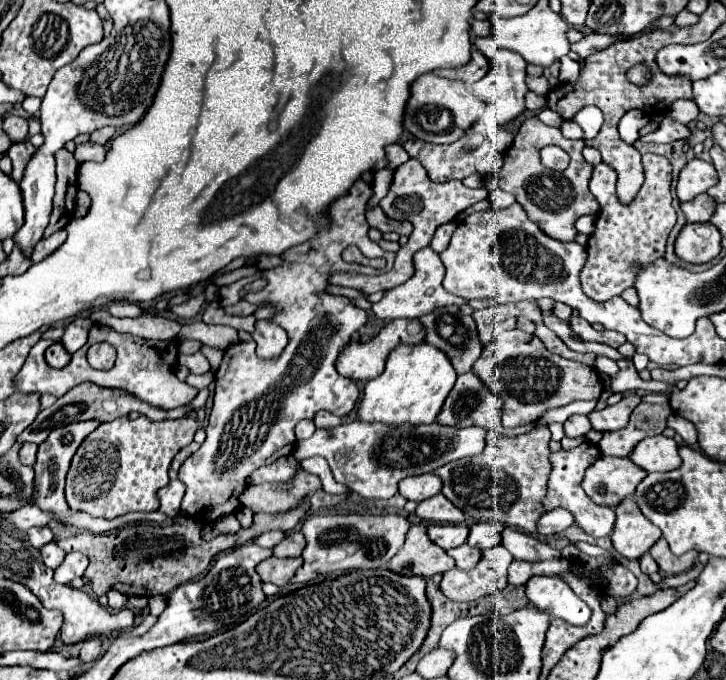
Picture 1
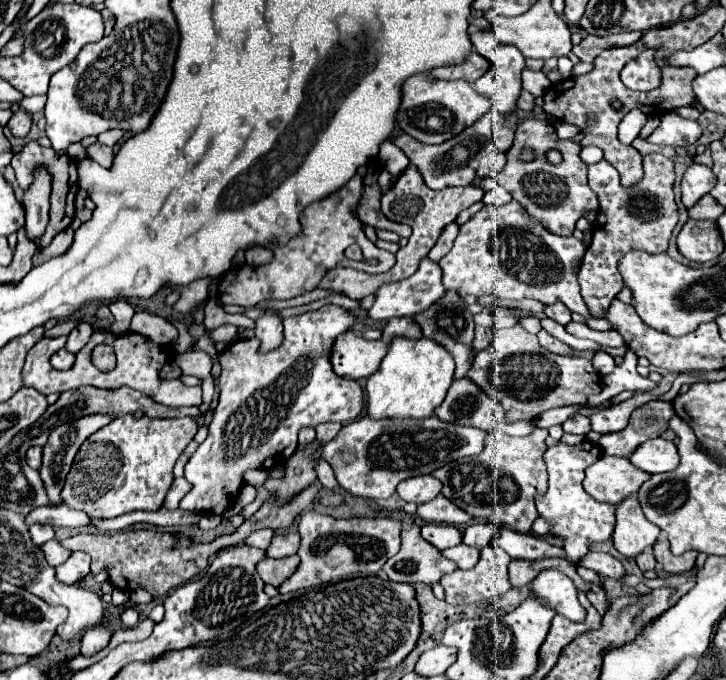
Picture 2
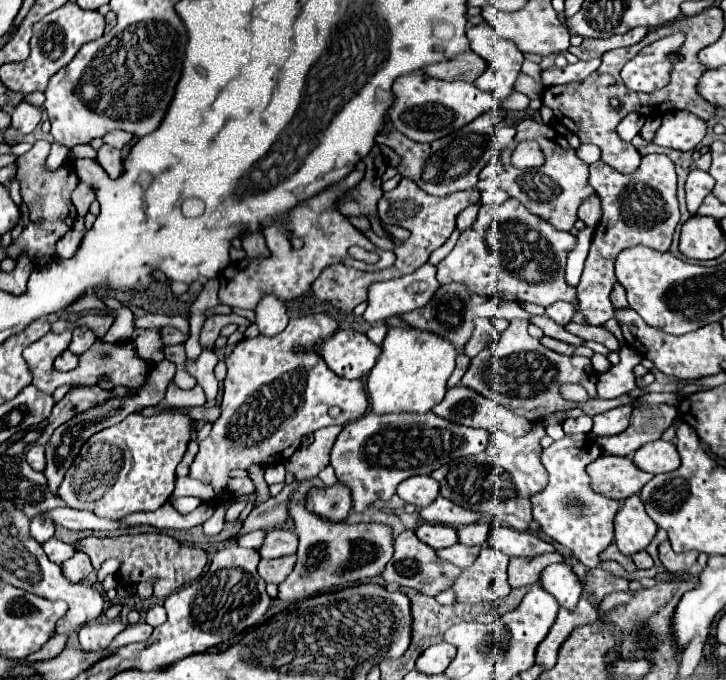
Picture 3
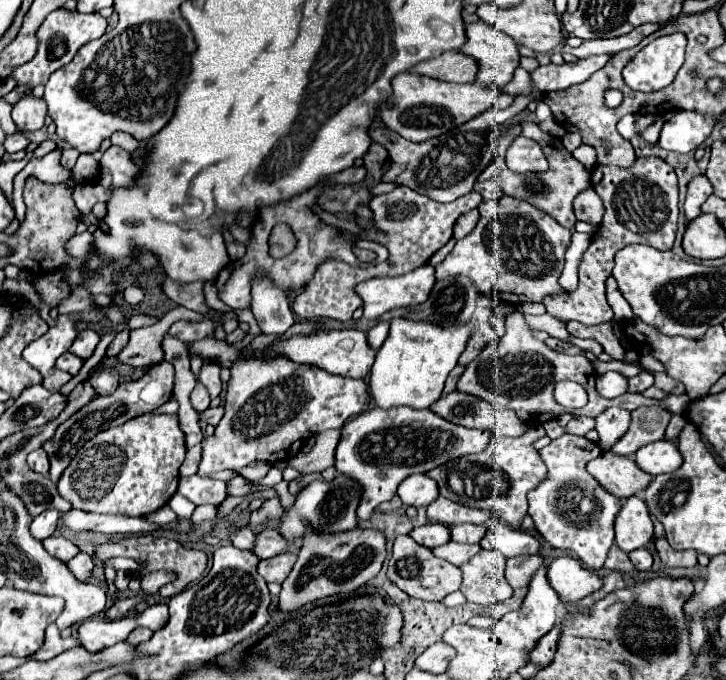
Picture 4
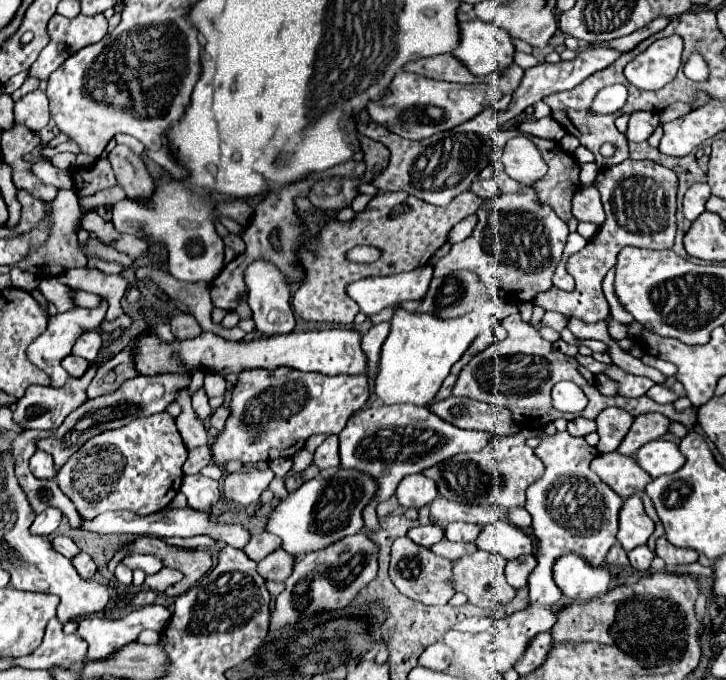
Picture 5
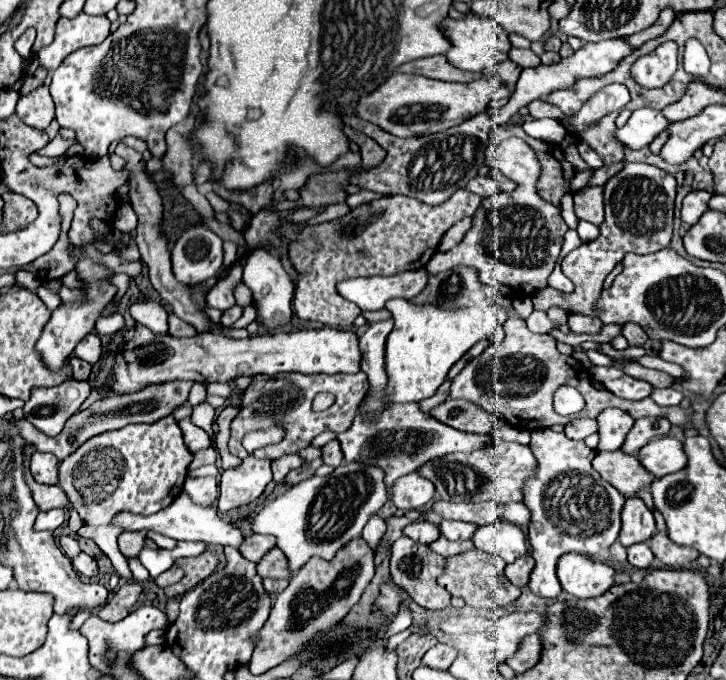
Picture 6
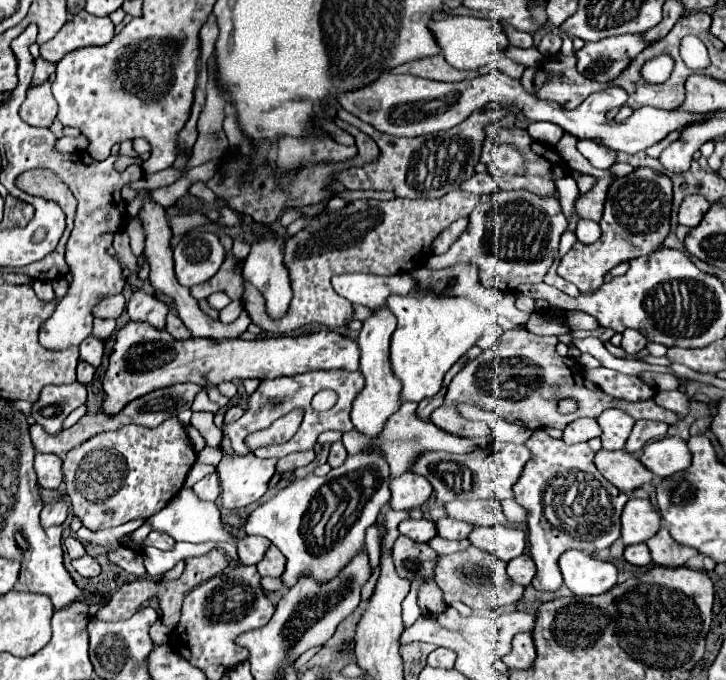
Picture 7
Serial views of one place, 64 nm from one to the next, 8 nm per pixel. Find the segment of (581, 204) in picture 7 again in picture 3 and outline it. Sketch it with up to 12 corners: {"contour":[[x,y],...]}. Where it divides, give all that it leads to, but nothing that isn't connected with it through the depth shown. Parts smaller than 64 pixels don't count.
{"contour":[[588,198],[578,218],[594,228],[602,216],[600,200]]}

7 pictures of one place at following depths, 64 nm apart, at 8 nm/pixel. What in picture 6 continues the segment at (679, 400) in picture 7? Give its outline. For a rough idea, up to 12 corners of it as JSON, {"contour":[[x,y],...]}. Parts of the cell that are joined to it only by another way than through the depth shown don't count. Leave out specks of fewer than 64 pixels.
{"contour":[[654,388],[650,398],[658,406],[678,406],[682,392]]}

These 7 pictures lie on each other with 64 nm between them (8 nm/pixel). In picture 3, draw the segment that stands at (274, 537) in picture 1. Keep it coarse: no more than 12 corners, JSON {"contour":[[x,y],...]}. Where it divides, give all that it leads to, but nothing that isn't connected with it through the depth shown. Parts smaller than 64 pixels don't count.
{"contour":[[264,530],[242,536],[238,544],[244,548],[260,548],[266,536]]}

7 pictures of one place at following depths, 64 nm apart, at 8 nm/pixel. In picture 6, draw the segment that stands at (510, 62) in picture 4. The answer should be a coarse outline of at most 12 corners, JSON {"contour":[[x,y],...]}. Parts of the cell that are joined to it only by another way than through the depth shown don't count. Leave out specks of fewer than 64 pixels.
{"contour":[[446,20],[446,58],[466,72],[492,70],[512,44],[496,20]]}

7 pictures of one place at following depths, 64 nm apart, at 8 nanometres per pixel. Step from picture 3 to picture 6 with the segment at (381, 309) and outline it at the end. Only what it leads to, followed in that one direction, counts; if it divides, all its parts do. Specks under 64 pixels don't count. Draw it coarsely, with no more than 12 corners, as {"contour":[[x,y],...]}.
{"contour":[[428,270],[350,278],[338,292],[360,310],[416,298]]}

